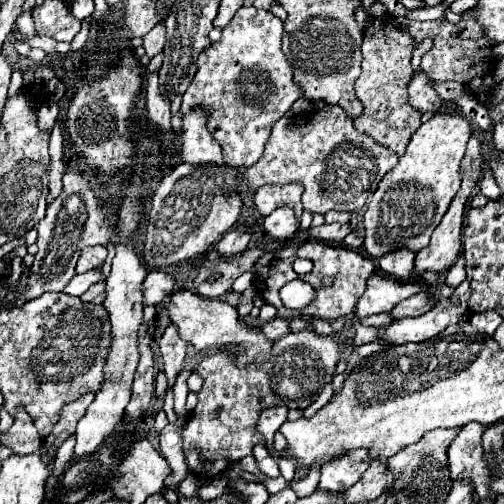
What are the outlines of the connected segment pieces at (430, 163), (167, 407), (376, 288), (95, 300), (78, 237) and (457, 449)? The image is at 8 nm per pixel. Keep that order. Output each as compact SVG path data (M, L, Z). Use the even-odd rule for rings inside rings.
M436 112L410 138L398 164L380 180L364 214L364 252L372 258L396 248L422 250L440 224L452 198L460 188L460 160L472 136L470 122L460 112Z
M168 388L168 392L166 392L166 398L164 398L164 412L166 412L168 420L170 420L174 426L178 426L178 428L184 428L184 420L178 420L178 416L176 416L176 412L174 412L172 388Z
M376 272L368 278L368 288L356 304L356 314L368 316L368 314L392 312L392 308L398 302L402 302L418 292L424 292L426 288L428 286L422 282L402 282L392 276L384 276L384 274Z
M98 282L98 284L92 284L88 288L88 292L84 292L80 296L84 302L92 302L92 304L102 304L104 298L106 298L106 282Z
M68 170L64 174L64 188L62 194L48 206L48 212L44 220L38 224L38 254L34 258L34 264L28 274L28 282L20 298L14 302L14 306L22 306L44 292L62 292L64 286L72 280L76 260L80 252L86 246L96 246L96 244L106 244L108 238L112 236L112 226L116 218L108 214L108 208L98 202L94 186L90 180L82 178L78 170Z
M478 422L466 424L460 434L454 438L454 442L448 448L448 460L450 460L450 476L452 480L470 480L472 488L480 498L490 498L490 480L488 480L488 466L484 460L484 448L482 448L482 434L486 426Z

